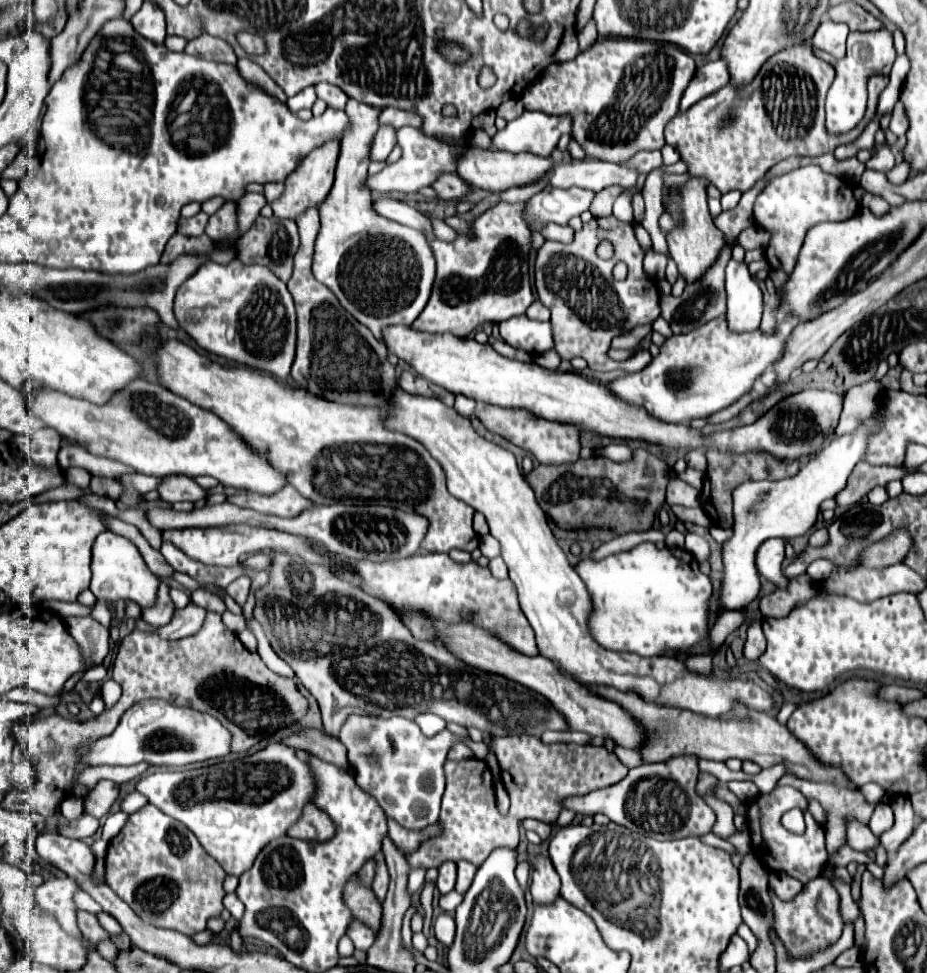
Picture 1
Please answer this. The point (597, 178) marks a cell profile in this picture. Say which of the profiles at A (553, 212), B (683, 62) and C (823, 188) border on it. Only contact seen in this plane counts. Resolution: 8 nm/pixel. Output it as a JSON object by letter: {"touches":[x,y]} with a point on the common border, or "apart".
{"A":{"touches":[571,186]},"B":{"touches":[606,161]},"C":"apart"}

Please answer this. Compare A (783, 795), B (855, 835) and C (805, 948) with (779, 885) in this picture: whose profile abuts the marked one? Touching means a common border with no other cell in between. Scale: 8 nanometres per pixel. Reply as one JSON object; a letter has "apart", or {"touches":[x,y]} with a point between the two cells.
{"A":{"touches":[787,875]},"B":"apart","C":{"touches":[791,898]}}

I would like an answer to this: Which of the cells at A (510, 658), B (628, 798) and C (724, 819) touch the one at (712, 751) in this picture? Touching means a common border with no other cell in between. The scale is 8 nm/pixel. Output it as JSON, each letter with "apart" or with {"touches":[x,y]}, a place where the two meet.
{"A":{"touches":[625,710]},"B":{"touches":[672,757]},"C":"apart"}

